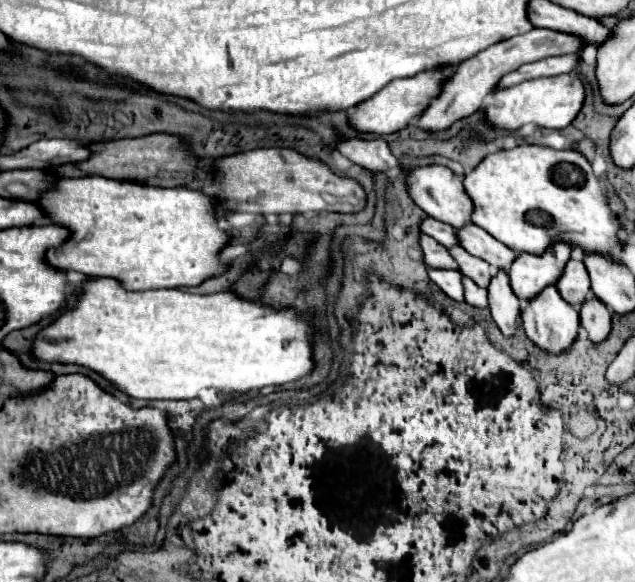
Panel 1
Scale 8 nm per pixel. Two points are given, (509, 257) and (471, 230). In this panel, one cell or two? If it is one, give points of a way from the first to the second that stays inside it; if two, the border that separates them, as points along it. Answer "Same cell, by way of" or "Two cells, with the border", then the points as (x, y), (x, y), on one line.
Same cell, by way of (485, 238)

